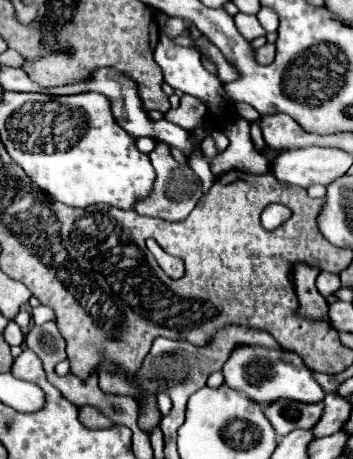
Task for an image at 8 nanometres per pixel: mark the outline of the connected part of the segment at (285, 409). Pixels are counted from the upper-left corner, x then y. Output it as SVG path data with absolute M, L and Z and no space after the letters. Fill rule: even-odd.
M278 401L278 405L266 405L264 413L276 429L278 437L288 435L294 429L312 429L320 415L324 403L314 405L300 405L296 401Z

